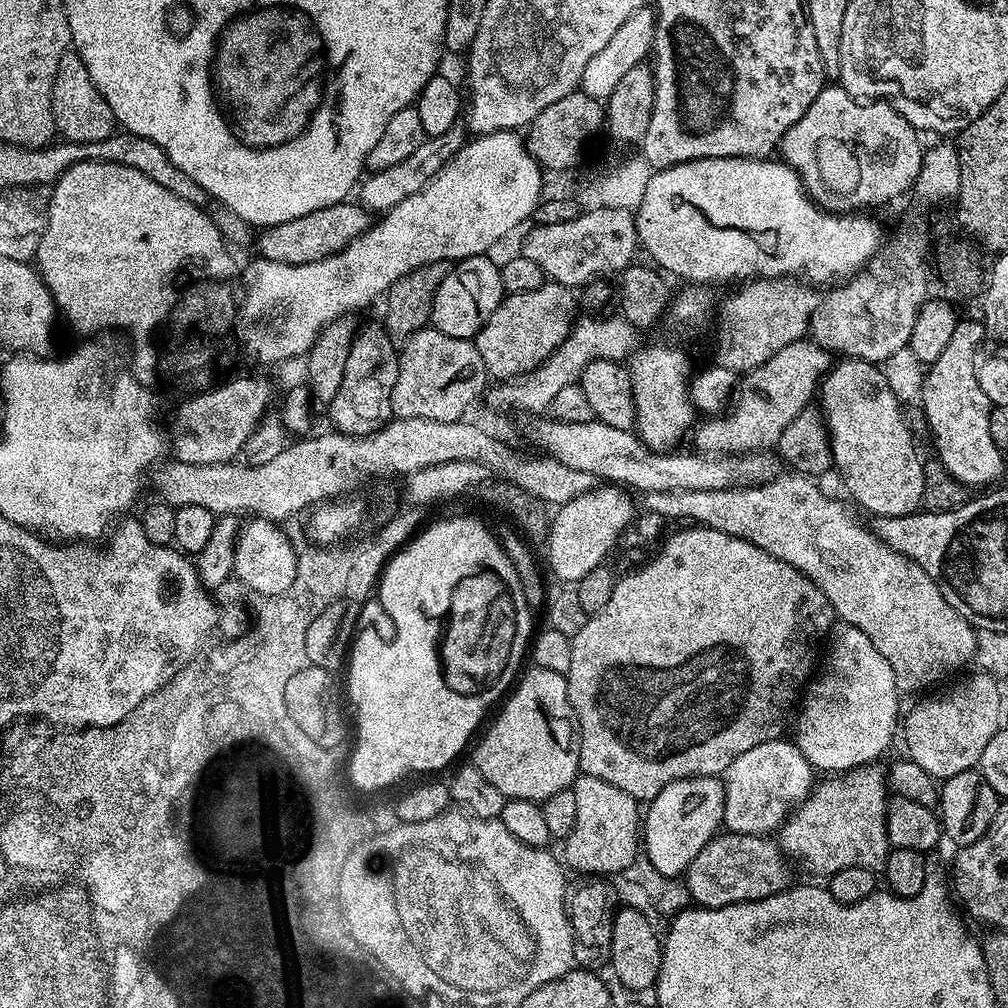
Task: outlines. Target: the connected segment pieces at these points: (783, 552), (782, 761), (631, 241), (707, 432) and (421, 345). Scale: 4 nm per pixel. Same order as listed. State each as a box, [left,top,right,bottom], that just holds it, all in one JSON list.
[[642,474,978,694],[723,738,814,836],[518,208,640,290],[690,338,833,454],[392,326,489,420]]

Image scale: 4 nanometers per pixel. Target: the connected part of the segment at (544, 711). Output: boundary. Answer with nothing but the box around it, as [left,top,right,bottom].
[474,666,581,802]

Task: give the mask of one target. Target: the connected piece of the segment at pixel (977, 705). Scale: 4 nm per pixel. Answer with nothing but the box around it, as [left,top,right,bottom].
[902,672,1002,780]

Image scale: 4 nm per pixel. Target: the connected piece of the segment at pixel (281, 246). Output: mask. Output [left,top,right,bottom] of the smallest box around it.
[258,203,370,264]

